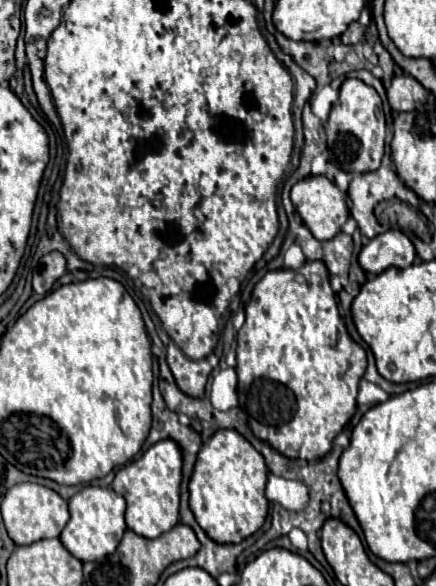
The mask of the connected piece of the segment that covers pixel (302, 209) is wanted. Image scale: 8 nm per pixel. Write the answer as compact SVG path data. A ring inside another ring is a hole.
M305 177L299 183L293 185L291 189L291 201L295 205L295 211L301 215L303 223L309 227L309 231L313 231L315 239L333 239L333 235L337 235L341 231L341 227L345 225L347 217L349 217L349 209L347 209L347 195L327 177Z

